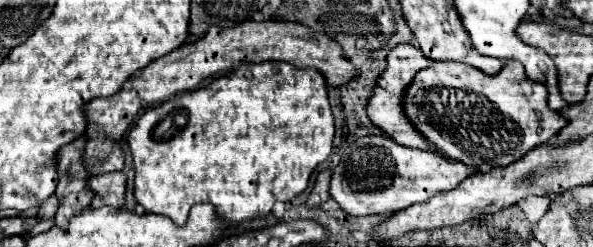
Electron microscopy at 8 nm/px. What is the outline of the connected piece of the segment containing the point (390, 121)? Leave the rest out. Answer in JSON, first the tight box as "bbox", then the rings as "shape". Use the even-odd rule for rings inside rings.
{"bbox":[367,44,435,150],"shape":[[[397,44],[395,48],[389,50],[387,58],[385,58],[387,66],[385,70],[381,72],[381,76],[375,80],[375,86],[373,86],[373,92],[371,92],[371,98],[367,100],[367,116],[371,118],[371,122],[375,126],[379,126],[381,130],[385,130],[395,142],[403,144],[403,146],[411,146],[411,148],[427,148],[427,150],[435,150],[415,128],[413,124],[407,120],[407,116],[401,112],[401,96],[403,96],[403,90],[405,86],[413,80],[413,76],[427,68],[431,64],[431,60],[427,56],[423,56],[423,52],[419,52],[419,48],[415,48],[413,44]]]}

